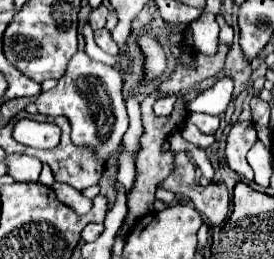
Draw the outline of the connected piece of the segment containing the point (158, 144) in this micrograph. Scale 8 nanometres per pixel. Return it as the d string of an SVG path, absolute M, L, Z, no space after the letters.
M157 92L149 94L143 102L141 102L141 112L143 112L143 126L145 126L145 134L141 138L141 150L139 150L139 156L137 156L137 174L135 174L135 184L129 192L129 212L127 212L127 222L125 226L121 228L121 234L125 236L129 232L129 228L133 226L133 222L149 212L153 212L153 202L155 202L155 190L157 190L157 184L161 180L165 180L171 172L173 172L173 166L175 166L175 158L173 158L173 152L163 152L163 144L165 140L173 134L173 132L179 132L183 130L185 126L185 120L187 120L187 102L177 96L177 104L175 104L175 110L171 116L157 116L153 112L153 102L157 100Z

